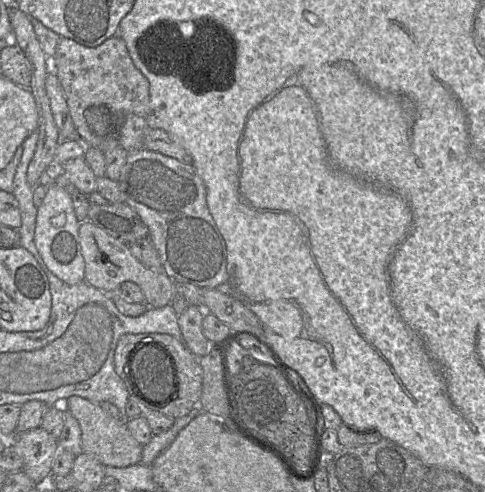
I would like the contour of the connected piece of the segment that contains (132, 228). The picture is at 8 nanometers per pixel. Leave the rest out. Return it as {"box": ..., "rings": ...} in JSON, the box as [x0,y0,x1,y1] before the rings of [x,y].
{"box":[87,203,148,243],"rings":[[[124,203],[90,204],[87,220],[124,243],[147,238],[148,227],[133,208]]]}

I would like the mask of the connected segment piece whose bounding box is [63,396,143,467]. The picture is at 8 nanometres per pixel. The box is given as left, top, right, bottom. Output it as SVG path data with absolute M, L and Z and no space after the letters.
M70 396L63 402L63 407L80 425L82 452L93 455L105 466L127 467L141 462L143 445L130 434L126 424L107 415L99 404Z

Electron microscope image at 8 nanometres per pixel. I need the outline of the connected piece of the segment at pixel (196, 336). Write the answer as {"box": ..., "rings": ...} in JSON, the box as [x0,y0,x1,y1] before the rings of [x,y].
{"box":[178,305,212,358],"rings":[[[189,305],[188,308],[178,316],[178,325],[184,343],[190,352],[198,358],[208,354],[212,344],[203,334],[203,317],[204,309],[192,305]]]}

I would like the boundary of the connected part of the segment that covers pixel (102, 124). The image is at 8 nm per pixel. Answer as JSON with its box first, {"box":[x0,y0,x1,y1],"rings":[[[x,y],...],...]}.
{"box":[53,35,152,153],"rings":[[[115,35],[97,47],[86,47],[61,37],[53,56],[56,73],[79,136],[103,153],[119,147],[120,132],[128,115],[152,119],[150,85],[134,65],[125,41]]]}

